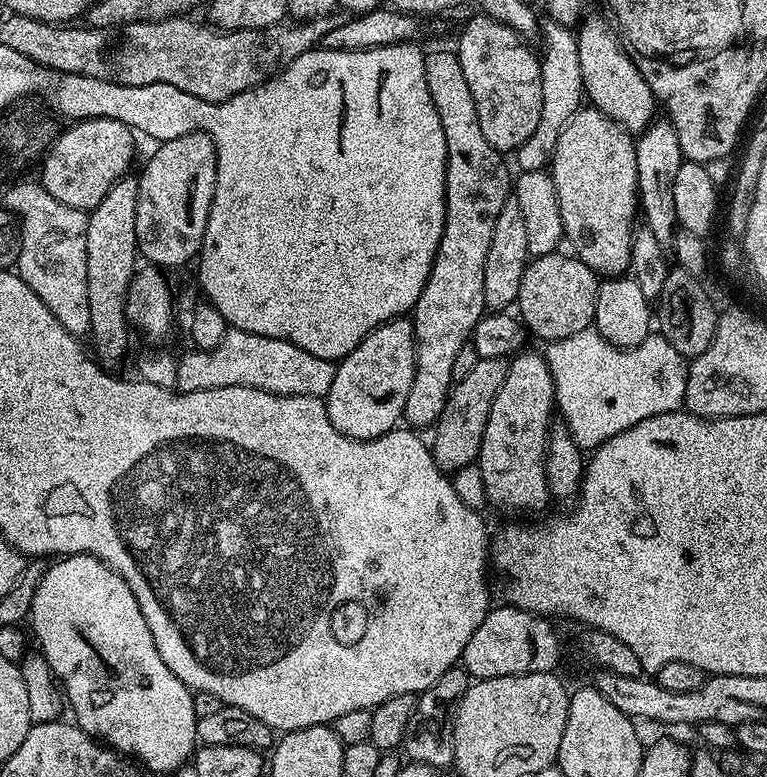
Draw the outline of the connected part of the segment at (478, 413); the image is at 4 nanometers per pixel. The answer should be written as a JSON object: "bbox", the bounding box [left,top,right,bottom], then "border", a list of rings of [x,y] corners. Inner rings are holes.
{"bbox":[430,358,509,474],"border":[[[504,358],[494,360],[477,359],[474,370],[466,374],[466,378],[453,383],[446,406],[434,425],[430,447],[434,462],[445,474],[455,474],[462,471],[468,465],[477,463],[480,447],[482,446],[482,434],[486,434],[486,418],[490,418],[490,406],[494,406],[496,392],[502,386],[506,378],[506,370],[509,361]]]}

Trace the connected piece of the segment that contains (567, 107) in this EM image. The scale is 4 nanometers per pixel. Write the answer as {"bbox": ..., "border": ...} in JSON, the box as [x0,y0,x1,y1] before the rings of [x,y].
{"bbox":[514,18,585,172],"border":[[[548,18],[542,24],[542,37],[544,36],[544,52],[540,56],[540,73],[542,74],[542,114],[538,114],[538,130],[522,146],[517,148],[514,153],[517,169],[520,172],[529,172],[530,170],[545,171],[549,167],[552,155],[556,149],[558,138],[562,130],[574,118],[574,114],[579,112],[585,103],[584,83],[582,82],[582,66],[578,62],[578,42],[576,41],[576,32],[569,25],[559,24],[557,20]]]}

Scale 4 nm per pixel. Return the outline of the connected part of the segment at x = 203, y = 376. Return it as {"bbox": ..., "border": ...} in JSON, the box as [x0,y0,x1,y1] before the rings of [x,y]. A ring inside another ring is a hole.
{"bbox":[175,327,336,397],"border":[[[229,327],[228,332],[214,346],[211,352],[191,350],[177,359],[177,378],[175,391],[193,392],[194,390],[214,390],[222,386],[250,386],[254,390],[266,390],[275,396],[319,396],[327,397],[330,382],[334,382],[336,364],[326,358],[318,358],[318,354],[310,354],[288,340],[266,338],[262,334],[250,334],[246,330]]]}

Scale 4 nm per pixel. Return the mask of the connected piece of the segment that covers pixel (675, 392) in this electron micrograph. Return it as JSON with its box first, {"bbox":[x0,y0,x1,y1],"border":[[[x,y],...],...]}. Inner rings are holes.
{"bbox":[544,326,688,450],"border":[[[590,326],[567,338],[553,340],[545,348],[544,355],[554,378],[559,415],[561,412],[565,427],[582,450],[595,450],[646,418],[679,411],[683,407],[688,362],[658,332],[649,333],[639,347],[627,350],[614,347],[594,326]]]}

